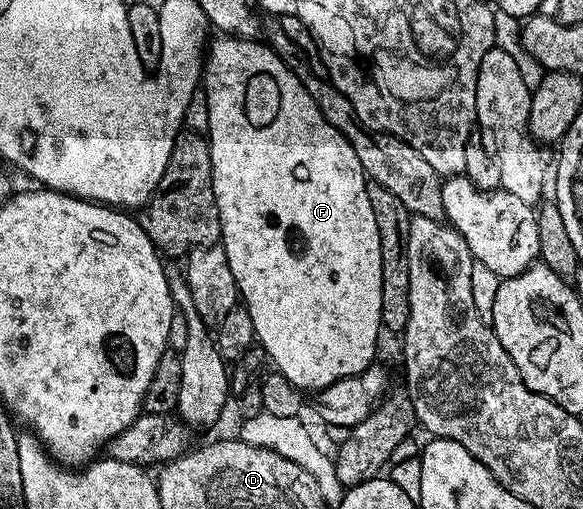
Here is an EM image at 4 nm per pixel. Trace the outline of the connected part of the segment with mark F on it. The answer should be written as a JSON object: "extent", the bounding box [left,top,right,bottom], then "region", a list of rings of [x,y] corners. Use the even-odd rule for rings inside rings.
{"extent":[201,35,381,391],"region":[[[219,35],[210,42],[201,66],[201,90],[208,99],[208,129],[206,138],[211,146],[211,170],[213,171],[213,195],[217,199],[217,211],[221,219],[221,244],[229,259],[229,271],[233,273],[235,288],[242,304],[253,319],[255,341],[263,344],[271,356],[274,368],[300,391],[318,391],[346,377],[365,371],[376,360],[375,344],[381,334],[381,235],[377,235],[377,219],[369,203],[367,190],[369,178],[357,159],[357,151],[321,115],[313,95],[305,91],[301,79],[282,62],[274,50],[262,40],[246,37]]]}

